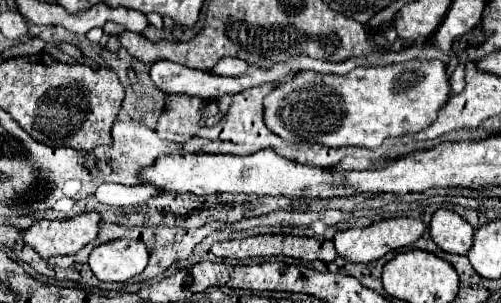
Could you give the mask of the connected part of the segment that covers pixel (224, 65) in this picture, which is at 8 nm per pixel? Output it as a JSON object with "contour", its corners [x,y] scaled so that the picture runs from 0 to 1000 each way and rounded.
{"contour":[[[445,188],[425,221],[425,234],[433,248],[485,248],[485,234],[493,234],[493,228],[497,228],[497,215],[485,195],[477,195],[477,188]]]}

